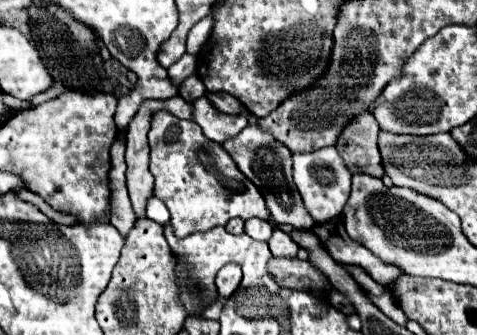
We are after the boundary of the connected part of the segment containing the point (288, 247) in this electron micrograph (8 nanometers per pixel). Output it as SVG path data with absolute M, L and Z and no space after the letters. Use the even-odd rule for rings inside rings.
M279 228L273 230L273 236L269 238L267 244L269 244L273 256L283 256L283 258L293 258L293 256L297 256L297 250L299 250L299 246L289 238L289 234L285 234Z

